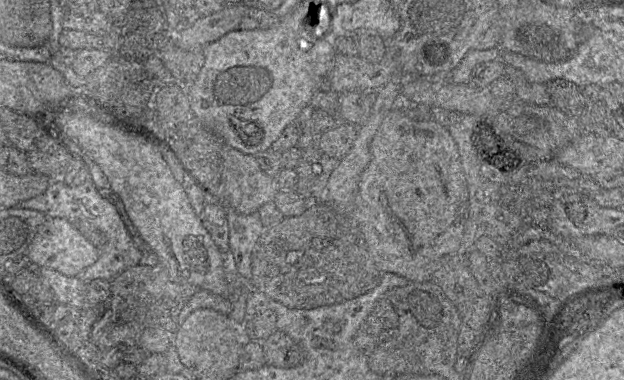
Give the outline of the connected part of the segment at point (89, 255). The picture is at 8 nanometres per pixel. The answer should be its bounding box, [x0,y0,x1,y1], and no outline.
[25,218,99,277]

